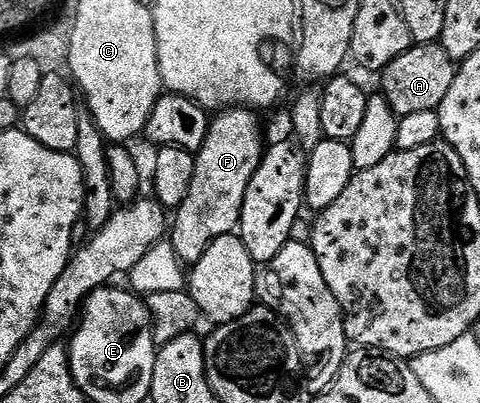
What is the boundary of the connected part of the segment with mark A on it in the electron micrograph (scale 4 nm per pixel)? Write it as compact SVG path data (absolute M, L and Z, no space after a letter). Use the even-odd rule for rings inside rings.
M412 44L405 55L397 55L389 67L385 67L378 78L381 96L389 103L389 107L398 118L414 115L420 111L436 111L449 95L449 87L453 87L453 79L457 72L457 62L443 50L443 46Z

